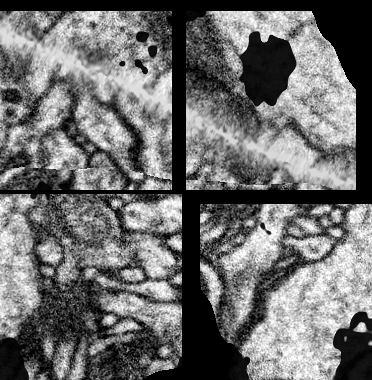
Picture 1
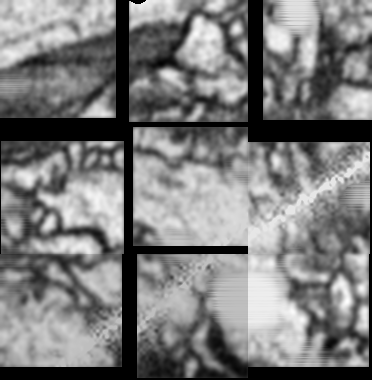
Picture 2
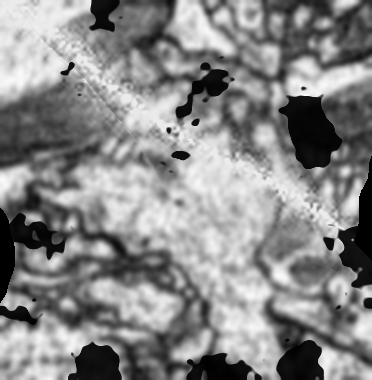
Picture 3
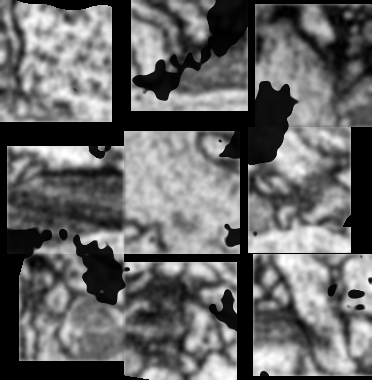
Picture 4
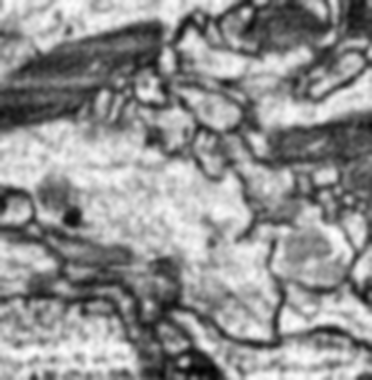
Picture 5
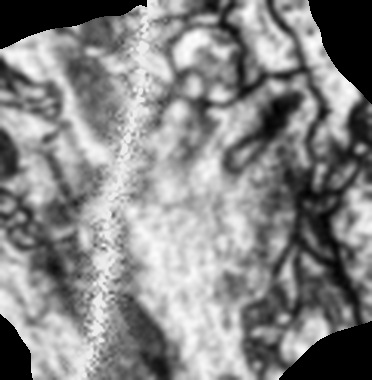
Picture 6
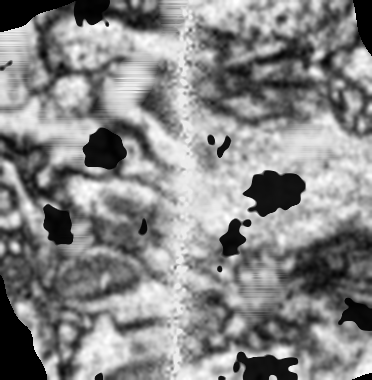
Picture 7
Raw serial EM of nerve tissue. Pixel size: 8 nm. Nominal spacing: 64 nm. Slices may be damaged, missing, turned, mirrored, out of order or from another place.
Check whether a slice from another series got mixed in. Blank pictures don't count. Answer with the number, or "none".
none

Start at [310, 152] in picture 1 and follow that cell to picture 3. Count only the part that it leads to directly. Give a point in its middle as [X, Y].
[190, 27]

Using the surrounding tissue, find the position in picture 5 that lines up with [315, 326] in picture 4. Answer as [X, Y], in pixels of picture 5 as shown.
[267, 158]

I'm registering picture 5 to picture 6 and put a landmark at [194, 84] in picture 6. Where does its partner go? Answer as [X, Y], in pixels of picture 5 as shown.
[254, 236]

